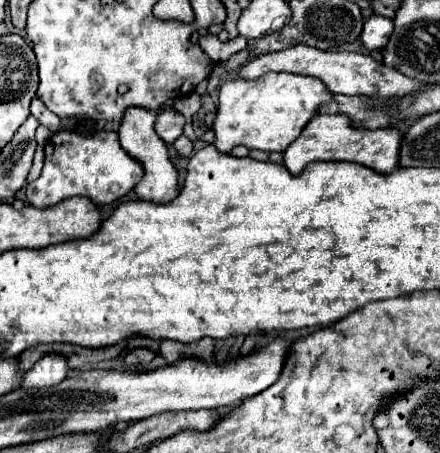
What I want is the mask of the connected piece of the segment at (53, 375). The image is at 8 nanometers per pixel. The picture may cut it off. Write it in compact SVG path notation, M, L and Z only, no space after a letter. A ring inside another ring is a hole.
M49 353L43 355L31 371L25 373L21 389L33 389L33 387L51 387L61 383L67 377L67 361L61 355Z

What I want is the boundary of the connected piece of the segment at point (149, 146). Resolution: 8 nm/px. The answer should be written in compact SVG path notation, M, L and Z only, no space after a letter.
M131 107L127 109L127 115L123 115L121 127L119 127L119 143L127 155L137 159L143 165L143 179L135 185L135 193L139 199L145 201L157 201L157 203L167 203L177 195L177 171L173 163L169 161L169 151L167 145L159 139L155 133L155 117L159 111L147 111L141 107Z

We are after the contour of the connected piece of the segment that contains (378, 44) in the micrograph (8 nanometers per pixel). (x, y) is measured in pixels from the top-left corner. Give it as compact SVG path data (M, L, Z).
M371 15L365 25L363 25L363 33L361 33L361 41L363 45L373 51L373 49L383 49L391 37L393 31L393 21L383 17L383 15Z

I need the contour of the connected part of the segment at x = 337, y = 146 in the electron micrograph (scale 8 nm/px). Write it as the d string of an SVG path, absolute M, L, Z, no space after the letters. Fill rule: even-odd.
M313 115L301 135L285 149L283 159L291 175L299 175L313 161L349 161L379 173L389 173L399 165L399 143L403 133L397 129L353 129L345 115Z

